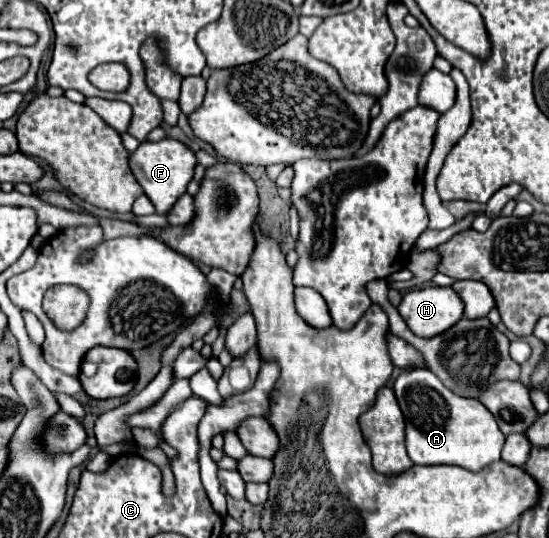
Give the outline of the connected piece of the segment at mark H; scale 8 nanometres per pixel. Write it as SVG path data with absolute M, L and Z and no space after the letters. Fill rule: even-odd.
M426 286L404 294L398 312L416 336L432 338L462 318L464 304L452 288Z

